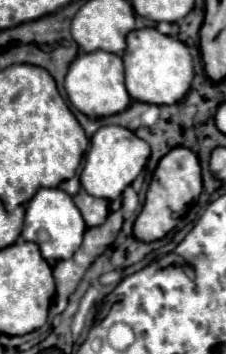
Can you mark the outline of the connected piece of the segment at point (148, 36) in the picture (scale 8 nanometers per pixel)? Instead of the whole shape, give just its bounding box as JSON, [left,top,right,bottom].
[123,29,193,105]

